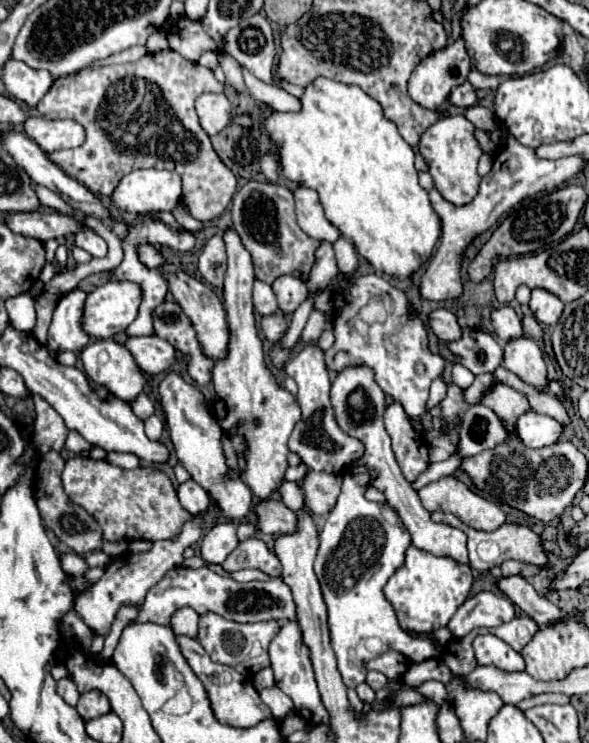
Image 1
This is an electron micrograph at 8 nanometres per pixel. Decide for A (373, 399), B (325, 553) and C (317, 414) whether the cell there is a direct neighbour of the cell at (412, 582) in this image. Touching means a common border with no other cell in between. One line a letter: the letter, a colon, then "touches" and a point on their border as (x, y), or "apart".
A: touches (439, 555)
B: touches (389, 600)
C: apart

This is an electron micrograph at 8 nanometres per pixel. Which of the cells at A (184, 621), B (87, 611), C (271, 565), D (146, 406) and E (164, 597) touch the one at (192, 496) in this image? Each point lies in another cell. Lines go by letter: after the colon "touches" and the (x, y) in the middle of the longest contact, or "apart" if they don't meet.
A: apart
B: touches (205, 510)
C: apart
D: apart
E: apart

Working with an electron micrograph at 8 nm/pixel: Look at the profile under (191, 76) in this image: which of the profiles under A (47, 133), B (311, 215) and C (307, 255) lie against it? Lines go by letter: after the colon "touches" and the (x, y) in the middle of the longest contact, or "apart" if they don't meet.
A: touches (66, 119)
B: apart
C: touches (232, 197)

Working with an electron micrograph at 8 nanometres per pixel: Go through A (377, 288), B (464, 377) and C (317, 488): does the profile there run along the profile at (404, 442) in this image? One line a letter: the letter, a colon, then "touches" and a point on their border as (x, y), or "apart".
A: touches (403, 409)
B: apart
C: apart

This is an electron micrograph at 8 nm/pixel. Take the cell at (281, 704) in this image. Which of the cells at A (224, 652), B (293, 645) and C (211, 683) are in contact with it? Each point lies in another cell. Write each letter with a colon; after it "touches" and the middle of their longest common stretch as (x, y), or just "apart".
A: apart
B: touches (287, 695)
C: touches (265, 704)

